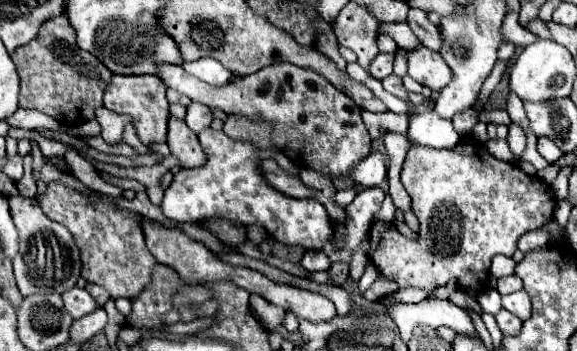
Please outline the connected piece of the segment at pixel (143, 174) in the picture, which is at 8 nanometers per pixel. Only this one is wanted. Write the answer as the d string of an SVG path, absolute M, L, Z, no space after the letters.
M174 155L170 157L164 157L162 163L156 163L152 167L128 167L128 169L122 169L122 167L116 167L116 165L110 165L108 163L98 163L97 161L88 160L94 166L96 170L102 170L106 173L112 173L112 175L120 175L120 177L128 177L140 181L146 189L148 189L148 197L154 205L160 205L162 203L162 197L164 197L164 191L160 189L160 177L170 171L170 167L179 165L178 159Z

